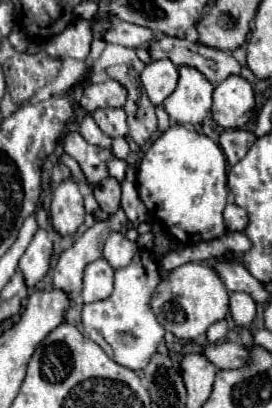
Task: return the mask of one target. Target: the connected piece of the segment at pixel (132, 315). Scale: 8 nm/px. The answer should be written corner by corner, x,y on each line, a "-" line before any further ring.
139,250
131,264
115,272
115,290
107,300
85,304
81,310
84,334
105,348
105,352
121,366
129,370
143,370
149,358
155,354
159,342
163,340
165,328
157,322
149,302
153,300
153,290
161,282
159,266
149,250

